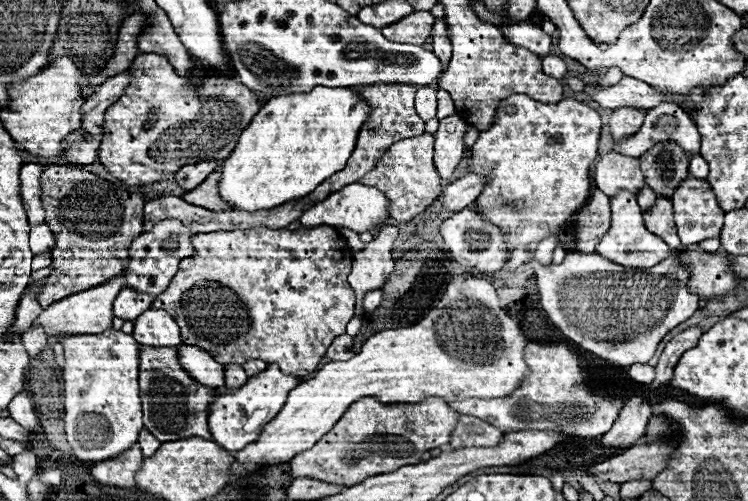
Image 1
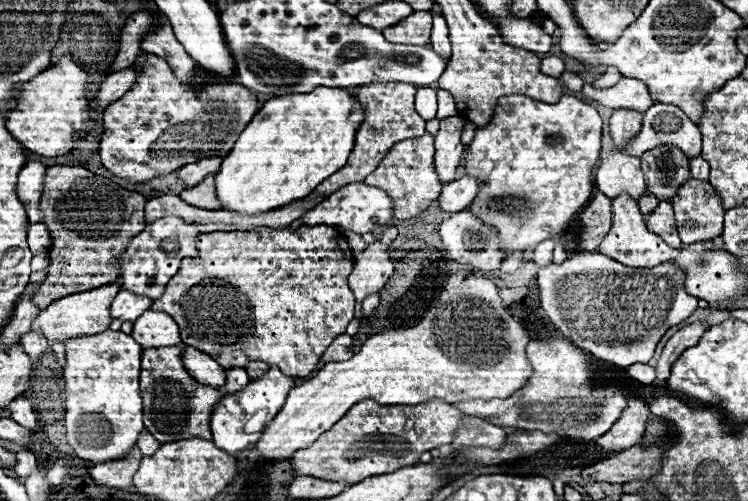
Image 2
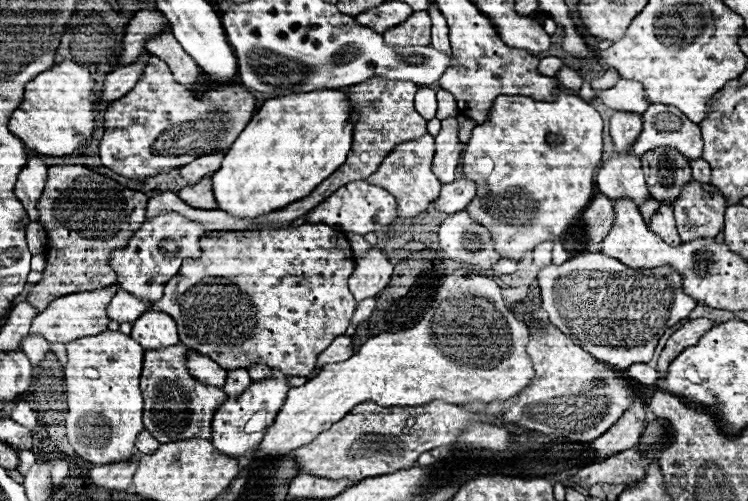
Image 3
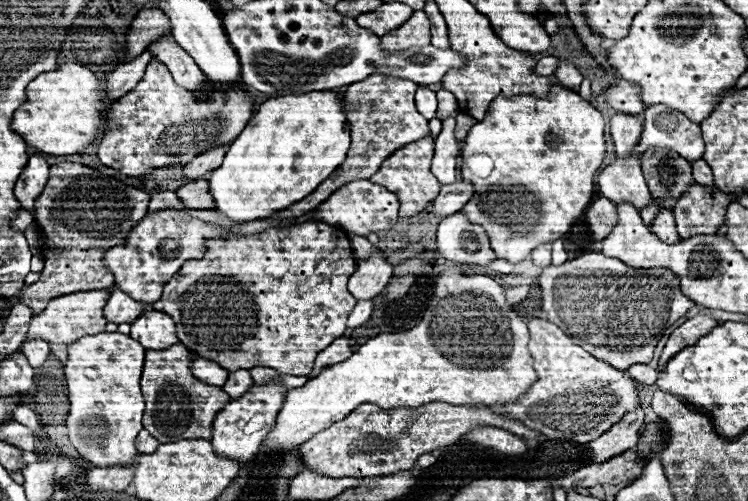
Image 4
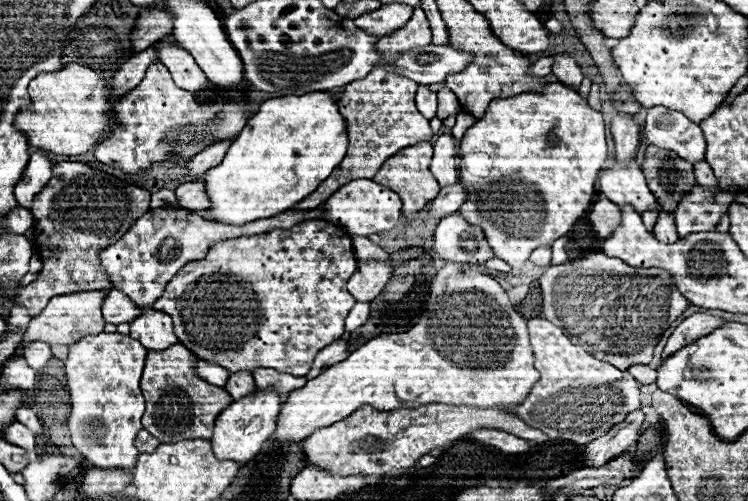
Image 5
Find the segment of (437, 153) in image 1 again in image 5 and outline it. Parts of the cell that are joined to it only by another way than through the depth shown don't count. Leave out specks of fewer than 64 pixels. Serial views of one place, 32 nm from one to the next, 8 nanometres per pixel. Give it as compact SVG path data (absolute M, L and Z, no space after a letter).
M452 116L446 118L444 120L444 132L434 142L434 156L432 156L430 170L436 176L440 186L450 186L450 184L458 182L458 178L456 178L458 146L456 146L456 140L452 136L454 122L456 122L456 118L452 118Z

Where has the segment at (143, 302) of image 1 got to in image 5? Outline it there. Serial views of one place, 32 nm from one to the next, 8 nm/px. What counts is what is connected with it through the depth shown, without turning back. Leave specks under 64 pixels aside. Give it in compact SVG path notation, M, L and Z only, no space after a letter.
M110 290L108 292L108 298L104 300L104 306L102 306L102 314L104 314L104 320L108 324L124 324L124 322L132 322L136 320L140 314L144 312L144 308L136 306L126 294L122 294L120 290Z

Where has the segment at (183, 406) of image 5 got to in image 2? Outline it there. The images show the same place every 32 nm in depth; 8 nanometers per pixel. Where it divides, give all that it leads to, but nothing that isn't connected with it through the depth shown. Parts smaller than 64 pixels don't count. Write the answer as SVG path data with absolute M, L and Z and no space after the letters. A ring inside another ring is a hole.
M144 348L142 350L142 402L144 426L158 442L176 442L186 438L212 440L210 414L216 402L224 396L218 388L196 382L182 366L182 350L174 348ZM160 376L166 376L166 386L160 388Z

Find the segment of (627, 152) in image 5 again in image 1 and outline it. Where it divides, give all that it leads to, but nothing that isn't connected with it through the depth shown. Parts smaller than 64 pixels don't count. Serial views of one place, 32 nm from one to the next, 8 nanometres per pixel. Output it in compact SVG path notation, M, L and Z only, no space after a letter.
M634 106L616 108L610 114L610 134L614 136L614 140L622 140L622 136L638 132L644 122L644 114L646 110L636 110Z

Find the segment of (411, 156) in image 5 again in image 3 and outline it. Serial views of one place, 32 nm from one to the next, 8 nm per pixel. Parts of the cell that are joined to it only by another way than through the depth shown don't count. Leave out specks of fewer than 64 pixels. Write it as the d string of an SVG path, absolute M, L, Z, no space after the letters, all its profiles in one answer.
M424 134L418 140L396 146L396 150L392 150L392 154L384 158L380 168L366 178L366 182L388 190L396 198L398 218L414 218L438 198L442 188L436 174L432 172L432 158L434 158L434 136Z

